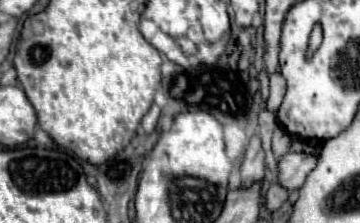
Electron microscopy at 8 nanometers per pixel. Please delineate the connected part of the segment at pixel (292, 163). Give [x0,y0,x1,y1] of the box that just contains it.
[278,153,316,191]

